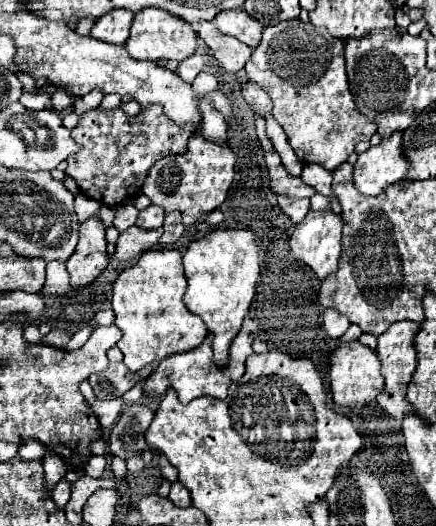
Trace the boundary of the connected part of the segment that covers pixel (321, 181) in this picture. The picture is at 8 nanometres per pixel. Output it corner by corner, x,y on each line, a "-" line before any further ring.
305,165
301,179
307,185
311,185
317,193
327,195
327,197
333,195
333,191
331,191
331,171
323,169
321,165

